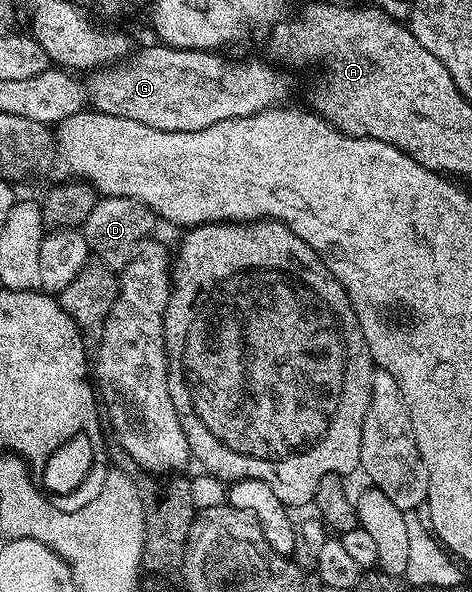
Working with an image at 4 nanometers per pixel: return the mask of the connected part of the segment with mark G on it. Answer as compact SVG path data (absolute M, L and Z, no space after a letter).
M157 45L158 47L146 47L143 51L135 50L133 54L122 60L121 63L115 63L108 67L99 67L85 80L86 98L89 106L93 110L111 115L112 117L124 117L124 121L140 121L140 125L148 125L148 129L160 129L161 131L199 131L208 129L208 125L216 125L216 121L228 121L236 117L248 117L261 111L267 111L268 108L281 104L290 95L290 79L282 71L277 71L273 67L275 64L261 63L258 59L225 59L225 54L218 51L193 51L192 49L180 49L179 47L168 47Z

